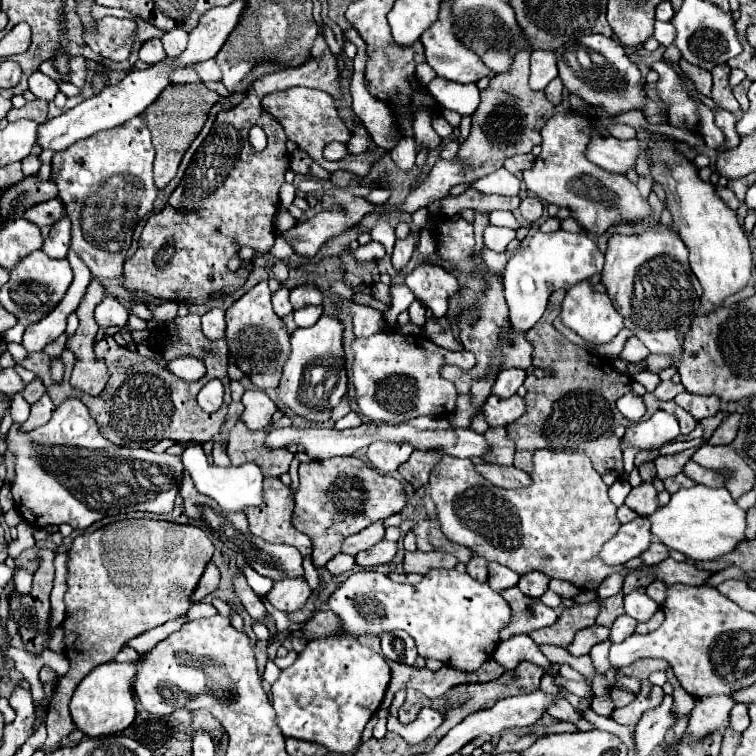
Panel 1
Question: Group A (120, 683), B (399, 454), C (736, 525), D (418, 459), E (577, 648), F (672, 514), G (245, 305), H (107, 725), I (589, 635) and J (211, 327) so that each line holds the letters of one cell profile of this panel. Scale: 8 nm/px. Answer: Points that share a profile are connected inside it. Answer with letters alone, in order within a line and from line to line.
A H
B
C F
D
E I
G
J

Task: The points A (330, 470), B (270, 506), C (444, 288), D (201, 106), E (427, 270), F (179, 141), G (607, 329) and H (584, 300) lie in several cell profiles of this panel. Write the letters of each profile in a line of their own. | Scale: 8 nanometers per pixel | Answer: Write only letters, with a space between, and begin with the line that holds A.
A
B
C E
D F
G H

